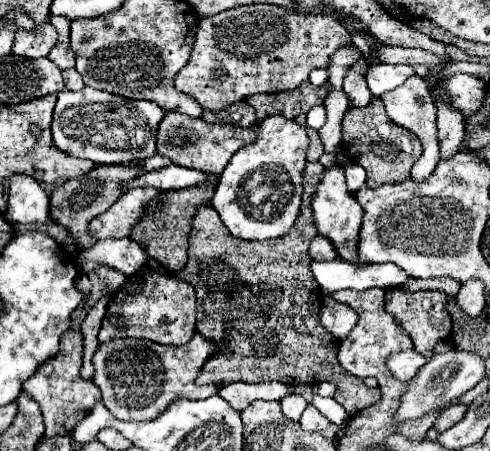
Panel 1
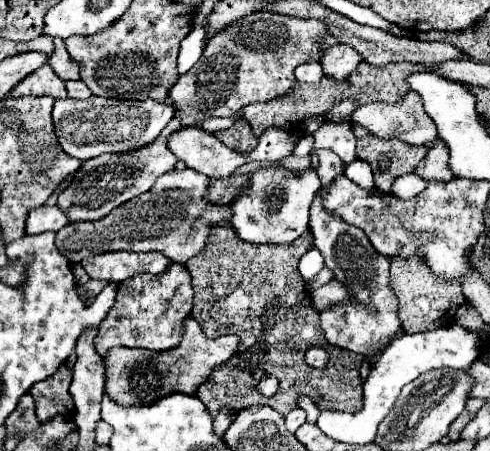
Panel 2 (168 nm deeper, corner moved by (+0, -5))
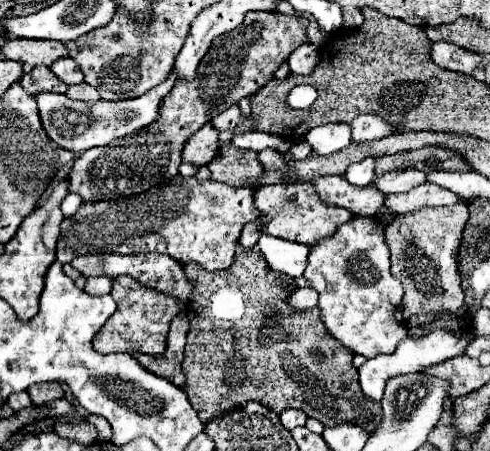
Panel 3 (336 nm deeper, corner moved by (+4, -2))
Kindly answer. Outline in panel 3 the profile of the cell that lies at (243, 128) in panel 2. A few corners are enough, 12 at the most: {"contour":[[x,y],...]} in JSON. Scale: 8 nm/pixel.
{"contour":[[230,142],[208,164],[210,178],[228,186],[256,186],[264,168],[256,152]]}

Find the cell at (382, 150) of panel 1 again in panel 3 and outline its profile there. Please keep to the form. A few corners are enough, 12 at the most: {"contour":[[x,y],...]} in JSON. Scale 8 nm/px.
{"contour":[[444,146],[376,158],[376,174],[392,170],[472,170]]}

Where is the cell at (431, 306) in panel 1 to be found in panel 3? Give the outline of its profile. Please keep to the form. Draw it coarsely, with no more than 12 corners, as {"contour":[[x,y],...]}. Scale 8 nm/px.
{"contour":[[468,204],[386,226],[404,318],[464,304],[458,248]]}

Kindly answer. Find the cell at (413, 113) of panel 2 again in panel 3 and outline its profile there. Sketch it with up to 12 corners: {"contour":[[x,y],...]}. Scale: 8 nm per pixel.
{"contour":[[374,114],[352,120],[352,144],[394,134]]}

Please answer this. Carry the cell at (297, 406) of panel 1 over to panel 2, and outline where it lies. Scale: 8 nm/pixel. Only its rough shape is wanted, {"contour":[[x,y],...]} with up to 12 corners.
{"contour":[[292,409],[286,419],[286,429],[294,433],[306,421],[302,409]]}

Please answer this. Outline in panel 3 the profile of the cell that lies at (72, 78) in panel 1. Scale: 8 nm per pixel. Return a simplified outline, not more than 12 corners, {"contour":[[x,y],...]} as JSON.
{"contour":[[90,84],[68,86],[72,100],[98,102],[100,94]]}

